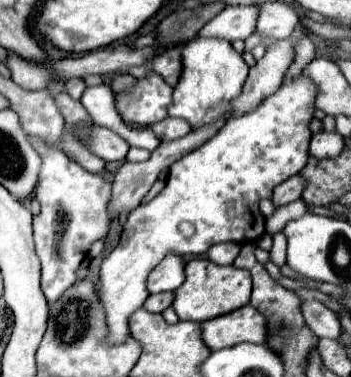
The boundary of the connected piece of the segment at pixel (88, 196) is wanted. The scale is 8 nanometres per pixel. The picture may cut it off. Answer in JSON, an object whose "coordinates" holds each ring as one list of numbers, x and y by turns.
{"coordinates":[[29,137,31,145,35,147,35,151,39,151,41,157,41,171,39,171,39,181,35,187,35,199,41,203,41,213,37,217,33,217,33,237,35,237,35,251,37,257,41,259,41,267,43,267,43,275,41,275,41,289,47,297,49,303,55,303,65,289,69,289,75,281,77,275,75,271,79,269,81,261,85,259,89,245,97,239,103,239,109,231,109,197,111,197,111,183,101,179,95,173,85,171,81,165,77,165,75,161,71,161,65,153,61,153,55,147,47,147,47,143,43,143,43,139,35,139]]}

